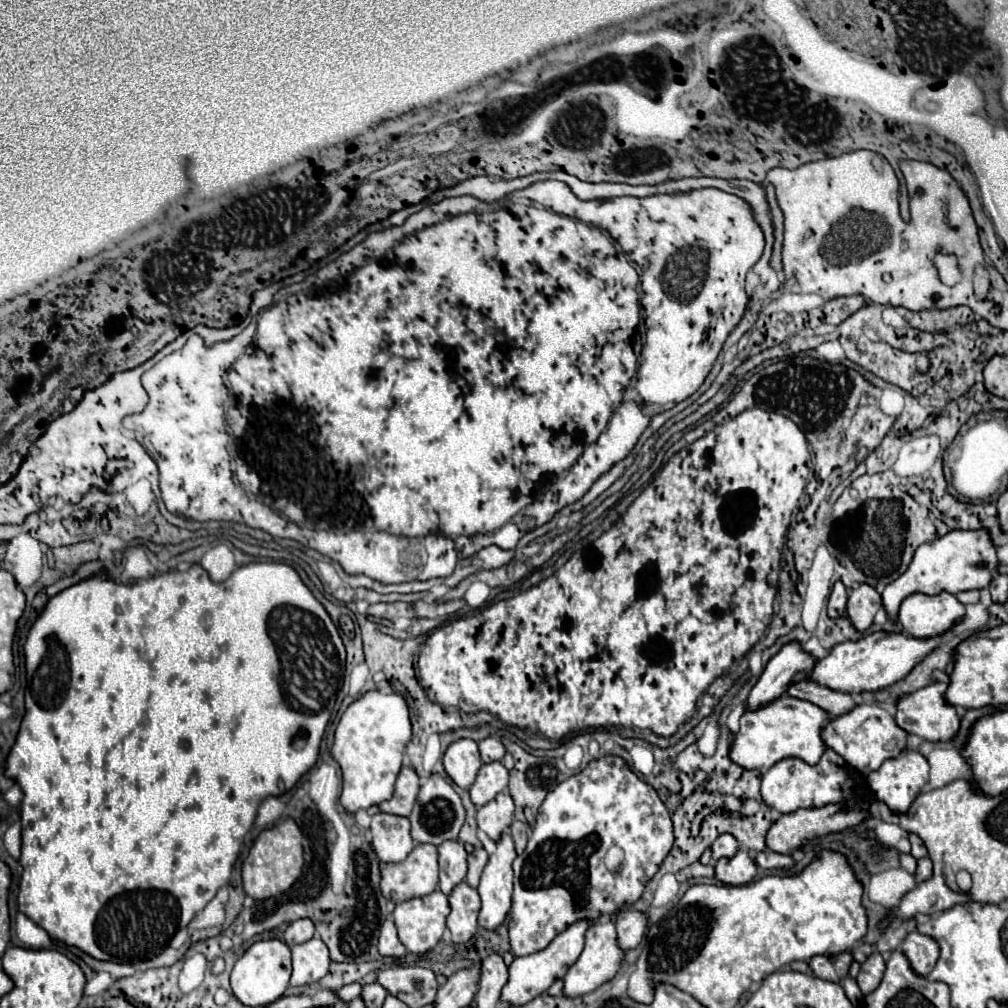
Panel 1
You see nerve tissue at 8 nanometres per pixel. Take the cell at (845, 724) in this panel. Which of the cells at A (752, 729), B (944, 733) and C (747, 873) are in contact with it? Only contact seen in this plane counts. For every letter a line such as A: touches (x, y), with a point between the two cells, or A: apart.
A: touches (822, 735)
B: touches (902, 728)
C: apart

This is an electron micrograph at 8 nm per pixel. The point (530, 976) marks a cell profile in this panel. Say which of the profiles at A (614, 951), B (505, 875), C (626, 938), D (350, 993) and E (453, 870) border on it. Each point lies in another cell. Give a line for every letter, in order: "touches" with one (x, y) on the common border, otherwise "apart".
A: touches (580, 953)
B: apart
C: apart
D: apart
E: apart

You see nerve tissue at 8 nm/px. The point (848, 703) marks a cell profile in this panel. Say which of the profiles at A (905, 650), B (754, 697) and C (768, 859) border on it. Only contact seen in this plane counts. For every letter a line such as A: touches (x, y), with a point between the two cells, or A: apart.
A: touches (832, 688)
B: touches (794, 683)
C: apart

